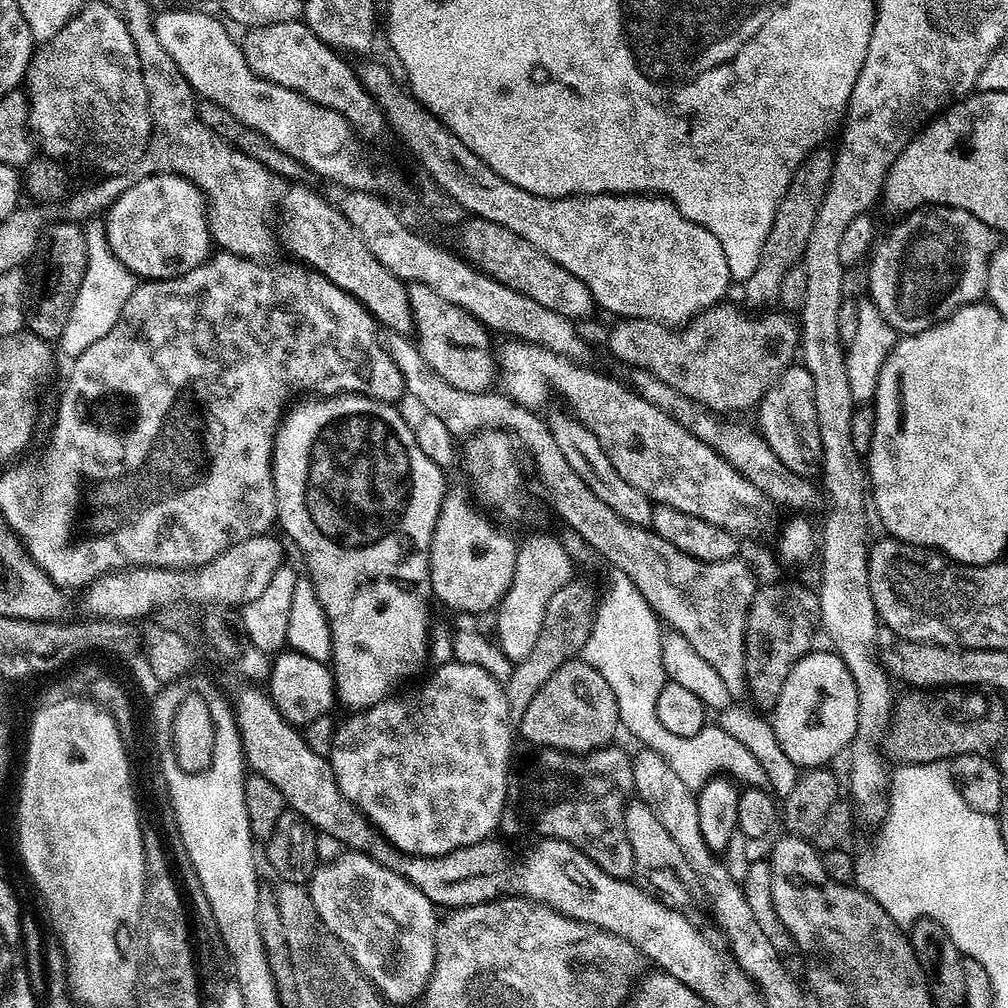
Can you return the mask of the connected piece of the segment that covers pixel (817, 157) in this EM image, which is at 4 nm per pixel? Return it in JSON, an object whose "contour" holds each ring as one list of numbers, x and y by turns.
{"contour":[[821,146,811,152,798,166,774,214,770,234,766,234,766,242,762,242,762,254,758,258,758,267,755,268,754,274,750,274,748,280,743,281,742,288,744,288,745,298,748,299,749,309,764,310,775,305,780,299,782,278,786,278,788,271,803,261,806,242,810,242,810,234,814,230,814,218,818,218,818,206,822,206,822,198,826,198,826,190,835,161,835,151,831,147,828,149,828,146]]}

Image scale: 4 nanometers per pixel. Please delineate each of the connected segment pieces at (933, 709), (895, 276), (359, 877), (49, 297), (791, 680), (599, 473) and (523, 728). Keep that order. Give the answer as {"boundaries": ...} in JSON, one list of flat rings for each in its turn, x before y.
{"boundaries":[[[912,694,916,696,904,696,895,701,892,710,892,721,888,727,888,735,885,736,882,751,889,761,901,764,925,764,926,762,951,761,954,756,978,752,981,754,991,753,991,748,995,749,1001,743,1004,736,1004,724,988,709,987,695,976,694,964,704,964,712,956,708,952,713,944,712,944,708,938,701,927,700,927,695]],[[941,204,929,206,927,208,911,209,903,217,904,220,888,237,881,239,875,245,874,251,870,256,870,263,868,268,868,292,866,292,867,299,872,301,872,305,876,307,876,312,887,322,892,329,898,334,904,336,912,336,916,332,926,330,930,326,934,326,943,320,949,320,950,317,957,312,958,309,966,307,968,304,977,303,987,293,988,290,988,263,992,257,992,253,998,247,998,233,995,228,986,226,986,222,982,222,978,218,974,218,974,214,970,214,966,210,958,210,957,208,947,208]],[[351,850,341,851,339,856,321,863,312,873,306,887,318,918,326,922,326,930,330,930,334,938,344,943,344,947,352,953,352,961,359,966,364,977,380,991,380,995,389,1005,415,1005,424,995,436,961,438,912,430,898,426,898,426,894,422,894,418,886,414,886,394,870,382,866,364,852]],[[76,222,49,224,40,234,39,243,30,261,30,283,26,293,26,328,38,338,59,341,66,330,66,318,74,306,82,274,86,274,86,238,84,229]],[[813,650,802,657,790,670,786,677,786,686,782,686,782,694,778,694,776,707,771,709,770,723,774,734,778,736,778,744,787,758,800,770,831,765,831,760,839,754,836,744,851,745,858,726,858,690,854,686,854,678,835,651,819,652]],[[571,414,560,416,557,420,549,419,547,425,554,434,554,442,558,442,558,450,562,450,574,474,578,474,578,478,582,478,582,482,586,482,586,486,590,486,590,490,594,490,594,494,598,494,598,498,602,498,602,502,606,502,606,506,614,510,614,514,621,516,627,524,651,525,653,501,646,494,642,494,642,490,634,490,634,486,630,486,630,482,626,482,622,474,614,470,610,458,606,458,606,450,602,450,598,438,594,438,586,425]],[[583,658,568,660,534,694,530,706,518,717,518,732,540,748,556,748,559,752,583,754,595,752,613,743,612,735,620,724,614,690,606,686,606,678]]]}

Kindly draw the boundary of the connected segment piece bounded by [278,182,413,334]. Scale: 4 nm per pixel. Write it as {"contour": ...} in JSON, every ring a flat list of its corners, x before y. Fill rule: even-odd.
{"contour":[[296,182,288,186,285,192,283,189,282,199,278,204,282,220,284,216,283,247,285,244,300,259,297,261,303,262,309,269,321,272,331,284,338,286,343,292,350,294,356,301,363,304,364,309,375,318,377,325,383,326,385,329,388,327,387,331,392,334,411,333,413,331,412,311,405,281,399,280,390,270,386,270,386,266,382,266,382,262,378,262,378,258,374,258,374,254,370,254,366,242,362,242,362,238,354,230,354,226,350,226,350,222,338,211,335,204,325,197,323,200,318,193,311,192,310,189,304,187,308,186]]}

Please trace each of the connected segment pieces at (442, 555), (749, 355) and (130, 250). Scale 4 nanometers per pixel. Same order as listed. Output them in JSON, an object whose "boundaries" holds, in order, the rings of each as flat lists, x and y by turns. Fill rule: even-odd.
{"boundaries":[[[448,490,444,493,442,510,428,551,431,595,437,596,446,607,453,608,456,614,491,613,506,590,510,590,516,569,518,540,494,521,487,520,484,517,487,515,473,503,469,493,464,492]],[[728,303,715,304,683,326,672,327,653,320,617,319,616,325,608,332,608,348,612,351,613,358,628,364,629,369,641,368,649,371,654,378,661,379,678,394,685,395,711,413,723,414,722,412,740,412,743,408,755,409,770,385,785,370,793,367,800,346,800,330,797,321,787,311,764,310,753,314,743,307,735,308]],[[163,172,134,182,109,206,102,219,114,258,141,281,169,280,186,274,208,259,214,248,204,195,198,186,174,174]]]}

